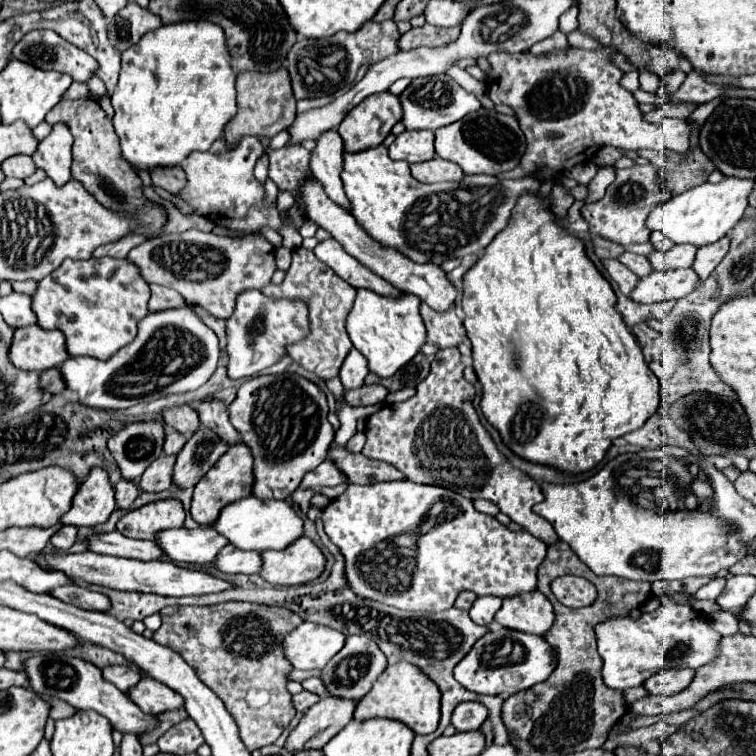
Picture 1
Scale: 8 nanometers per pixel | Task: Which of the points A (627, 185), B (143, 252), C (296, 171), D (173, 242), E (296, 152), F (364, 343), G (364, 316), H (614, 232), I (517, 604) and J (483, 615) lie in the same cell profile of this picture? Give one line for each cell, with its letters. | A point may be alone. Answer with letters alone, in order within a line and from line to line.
A H
B D
C E
F G
I
J

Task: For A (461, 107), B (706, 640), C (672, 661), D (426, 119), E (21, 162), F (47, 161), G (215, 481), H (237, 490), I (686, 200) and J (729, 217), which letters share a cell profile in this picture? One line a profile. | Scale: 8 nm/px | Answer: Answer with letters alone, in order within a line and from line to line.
A D
B C
E
F
G H
I J

